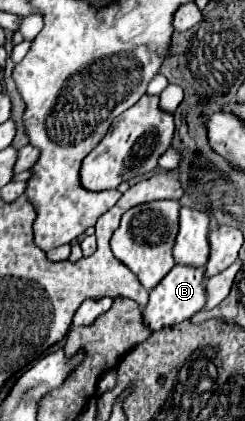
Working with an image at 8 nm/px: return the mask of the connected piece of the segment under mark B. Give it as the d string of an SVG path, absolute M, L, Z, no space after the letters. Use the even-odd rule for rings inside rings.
M175 265L169 271L169 275L163 279L163 283L159 283L159 287L153 287L149 291L149 303L141 311L145 327L155 333L159 329L165 329L165 327L177 325L185 319L191 319L197 311L201 311L203 305L205 305L205 277L203 277L203 271L205 271L203 267L195 269L195 267Z

